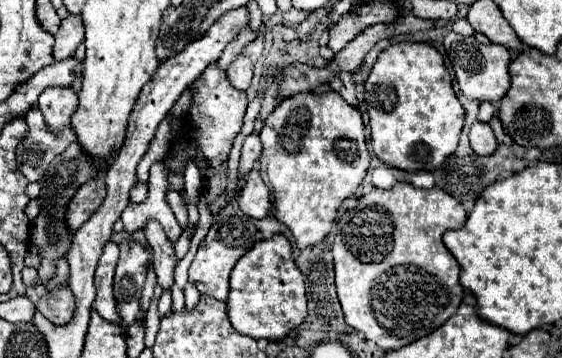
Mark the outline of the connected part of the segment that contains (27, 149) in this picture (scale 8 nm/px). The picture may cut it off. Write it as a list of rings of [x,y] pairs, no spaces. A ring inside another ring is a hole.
[[[29,109],[25,119],[29,133],[17,147],[17,165],[29,181],[39,181],[47,171],[47,165],[63,153],[71,141],[75,141],[75,133],[69,127],[59,133],[51,133],[39,109]]]

